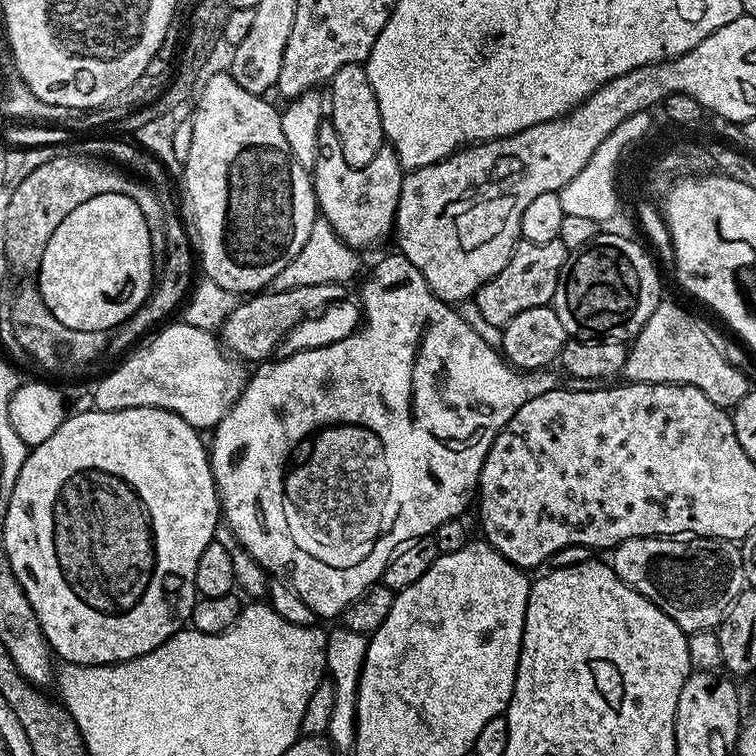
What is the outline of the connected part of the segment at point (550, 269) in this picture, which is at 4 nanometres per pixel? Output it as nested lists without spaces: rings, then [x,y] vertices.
[[[521,239],[512,252],[510,262],[502,266],[502,270],[490,282],[486,282],[477,290],[474,303],[482,310],[482,318],[495,328],[503,329],[510,318],[517,317],[524,310],[534,310],[534,306],[551,305],[554,294],[558,290],[558,278],[562,274],[562,266],[568,261],[570,250],[559,239],[554,242],[530,242]]]

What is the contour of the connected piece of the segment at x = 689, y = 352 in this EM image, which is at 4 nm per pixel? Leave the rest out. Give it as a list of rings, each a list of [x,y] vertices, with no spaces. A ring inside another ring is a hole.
[[[661,302],[656,307],[654,314],[650,314],[646,326],[642,326],[635,340],[631,341],[622,376],[625,381],[634,384],[689,384],[702,390],[708,395],[710,402],[725,410],[735,408],[738,402],[742,402],[742,398],[746,398],[750,390],[747,378],[716,349],[716,344],[708,337],[707,330],[686,309],[668,302]]]

